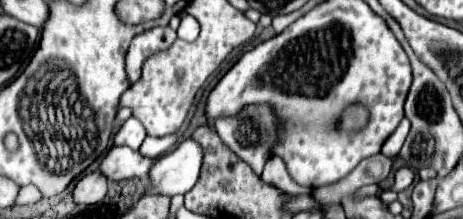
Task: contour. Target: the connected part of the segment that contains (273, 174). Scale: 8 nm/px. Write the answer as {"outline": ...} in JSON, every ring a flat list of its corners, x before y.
{"outline":[[273,155,273,157,267,161,261,179,267,181,267,183,275,183,275,187,279,187,281,191,291,193,291,195,311,195,311,193,313,193,313,189,301,187,299,183,295,183,295,179,289,177,289,171,287,171,283,159,279,159,277,155]]}

